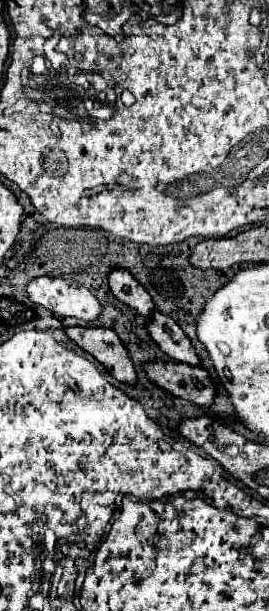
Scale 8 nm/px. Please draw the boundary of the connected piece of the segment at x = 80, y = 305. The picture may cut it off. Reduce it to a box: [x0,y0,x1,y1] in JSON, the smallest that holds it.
[27,276,103,322]

